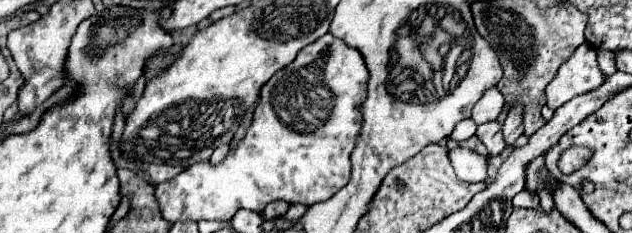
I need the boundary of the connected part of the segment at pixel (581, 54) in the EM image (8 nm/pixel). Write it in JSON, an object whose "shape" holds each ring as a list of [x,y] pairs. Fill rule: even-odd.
{"shape":[[[584,43],[558,69],[556,77],[546,87],[548,107],[558,109],[558,105],[564,105],[572,97],[588,93],[592,89],[598,89],[604,81],[606,81],[606,75],[598,67],[596,49],[590,47],[588,43]]]}

